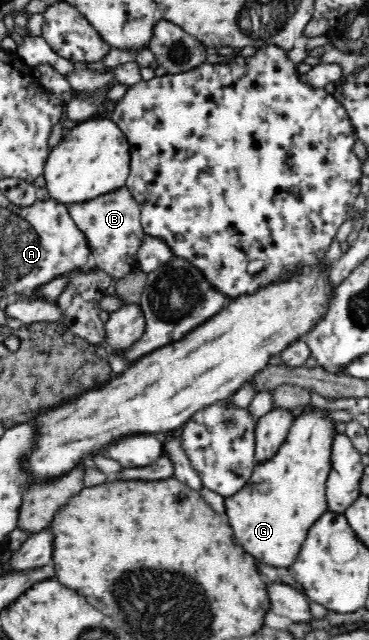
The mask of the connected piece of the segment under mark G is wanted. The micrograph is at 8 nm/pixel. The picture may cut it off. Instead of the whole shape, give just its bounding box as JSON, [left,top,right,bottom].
[225,415,333,571]

